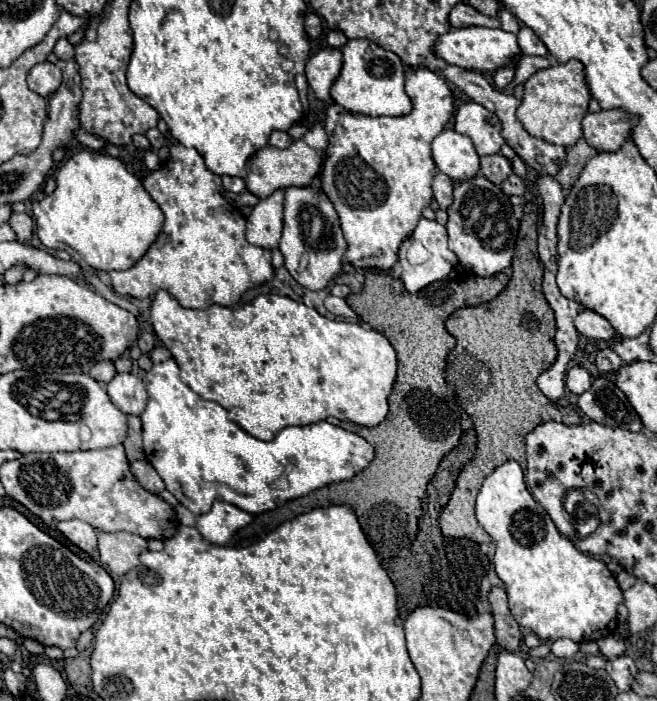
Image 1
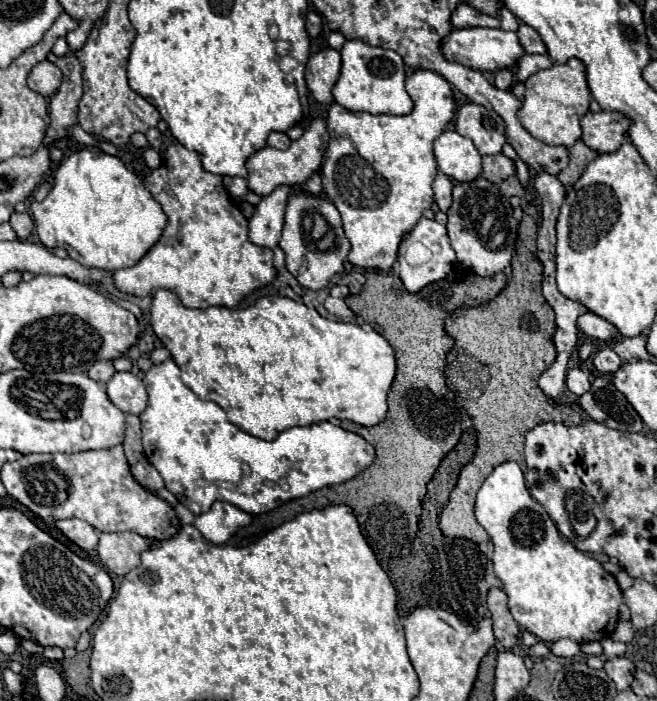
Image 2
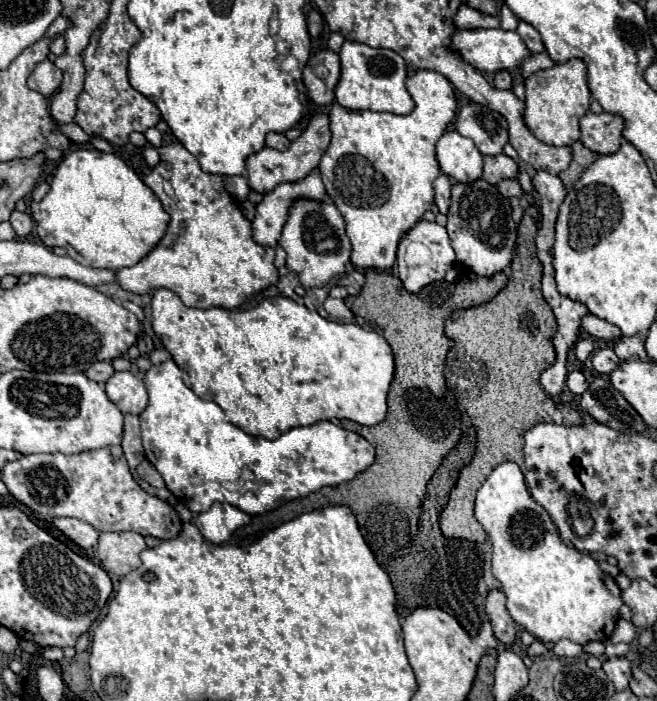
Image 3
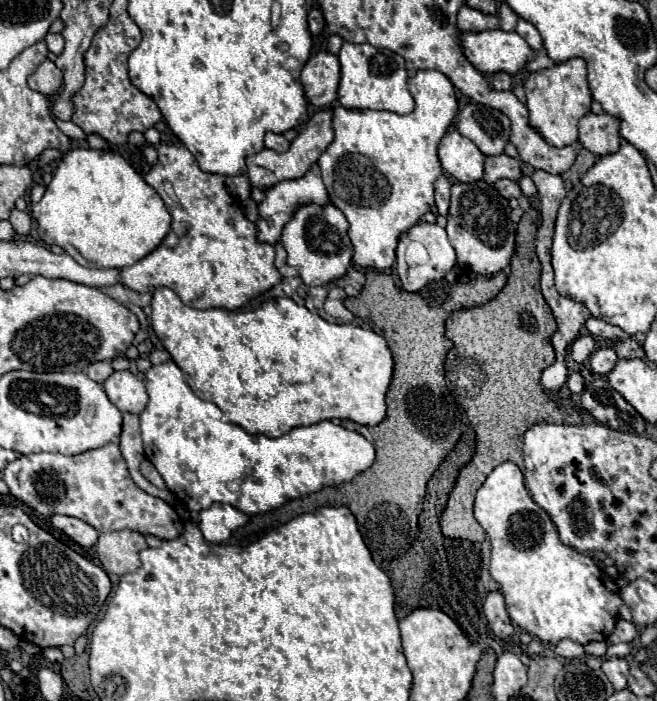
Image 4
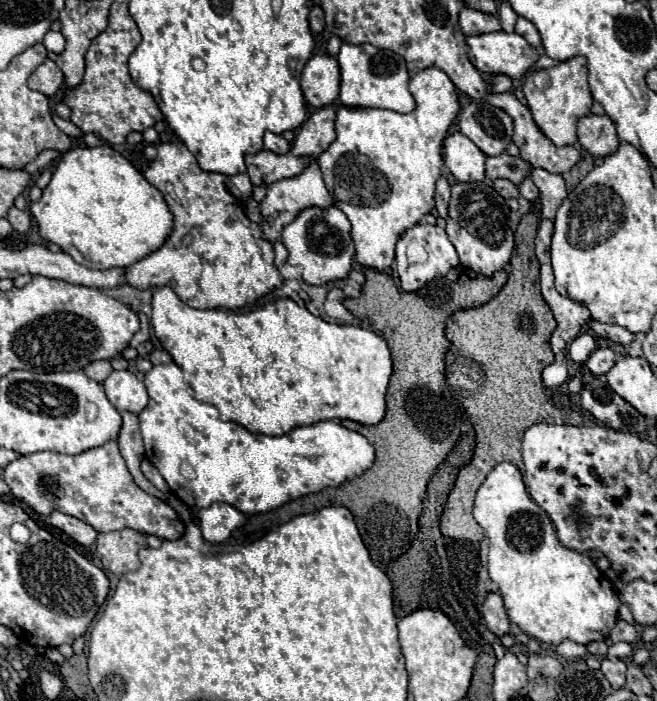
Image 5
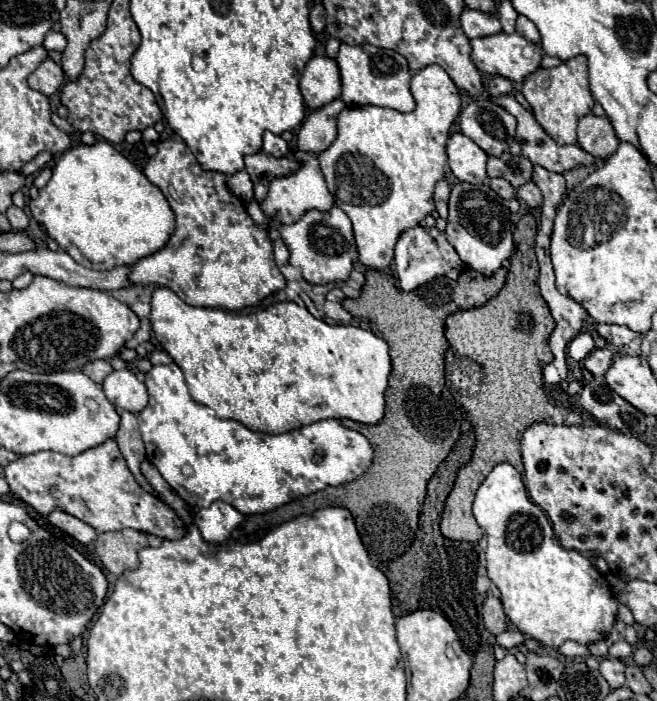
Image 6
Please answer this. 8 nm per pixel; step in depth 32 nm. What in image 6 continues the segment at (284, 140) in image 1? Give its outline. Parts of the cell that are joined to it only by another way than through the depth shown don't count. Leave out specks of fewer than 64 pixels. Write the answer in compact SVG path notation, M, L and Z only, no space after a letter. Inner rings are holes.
M264 132L262 152L264 154L270 154L270 156L276 156L276 158L282 158L282 156L288 156L290 154L290 146L280 136L276 136L272 132Z

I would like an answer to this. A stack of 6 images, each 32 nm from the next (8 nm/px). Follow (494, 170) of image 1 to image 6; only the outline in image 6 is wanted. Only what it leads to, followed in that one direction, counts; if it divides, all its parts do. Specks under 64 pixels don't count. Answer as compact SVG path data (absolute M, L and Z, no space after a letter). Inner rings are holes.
M502 154L502 156L494 156L488 158L488 176L490 178L504 178L508 180L514 188L520 188L522 184L532 180L532 164L528 158L524 156L514 156L514 154Z

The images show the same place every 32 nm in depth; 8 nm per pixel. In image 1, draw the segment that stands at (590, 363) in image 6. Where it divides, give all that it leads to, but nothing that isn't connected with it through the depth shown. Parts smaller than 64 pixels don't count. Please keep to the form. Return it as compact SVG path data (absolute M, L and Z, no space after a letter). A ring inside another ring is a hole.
M604 348L604 350L600 350L600 352L596 354L594 364L596 364L596 368L598 368L600 372L616 372L616 370L622 366L622 360L620 360L620 356L618 356L614 350Z

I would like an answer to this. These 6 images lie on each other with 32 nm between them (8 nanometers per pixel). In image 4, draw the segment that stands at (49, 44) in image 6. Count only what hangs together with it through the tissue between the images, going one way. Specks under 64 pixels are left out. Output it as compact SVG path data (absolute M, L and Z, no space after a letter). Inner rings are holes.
M48 32L46 38L44 38L44 42L48 44L48 50L54 52L54 54L60 54L60 52L64 50L64 38L62 38L62 34L52 34L52 32Z

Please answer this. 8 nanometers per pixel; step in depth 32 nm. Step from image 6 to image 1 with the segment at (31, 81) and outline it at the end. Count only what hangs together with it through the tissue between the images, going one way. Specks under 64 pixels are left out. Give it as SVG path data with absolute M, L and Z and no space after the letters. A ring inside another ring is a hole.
M52 62L36 64L28 74L30 90L38 92L44 98L52 96L56 88L60 88L60 84L62 84L62 72Z

